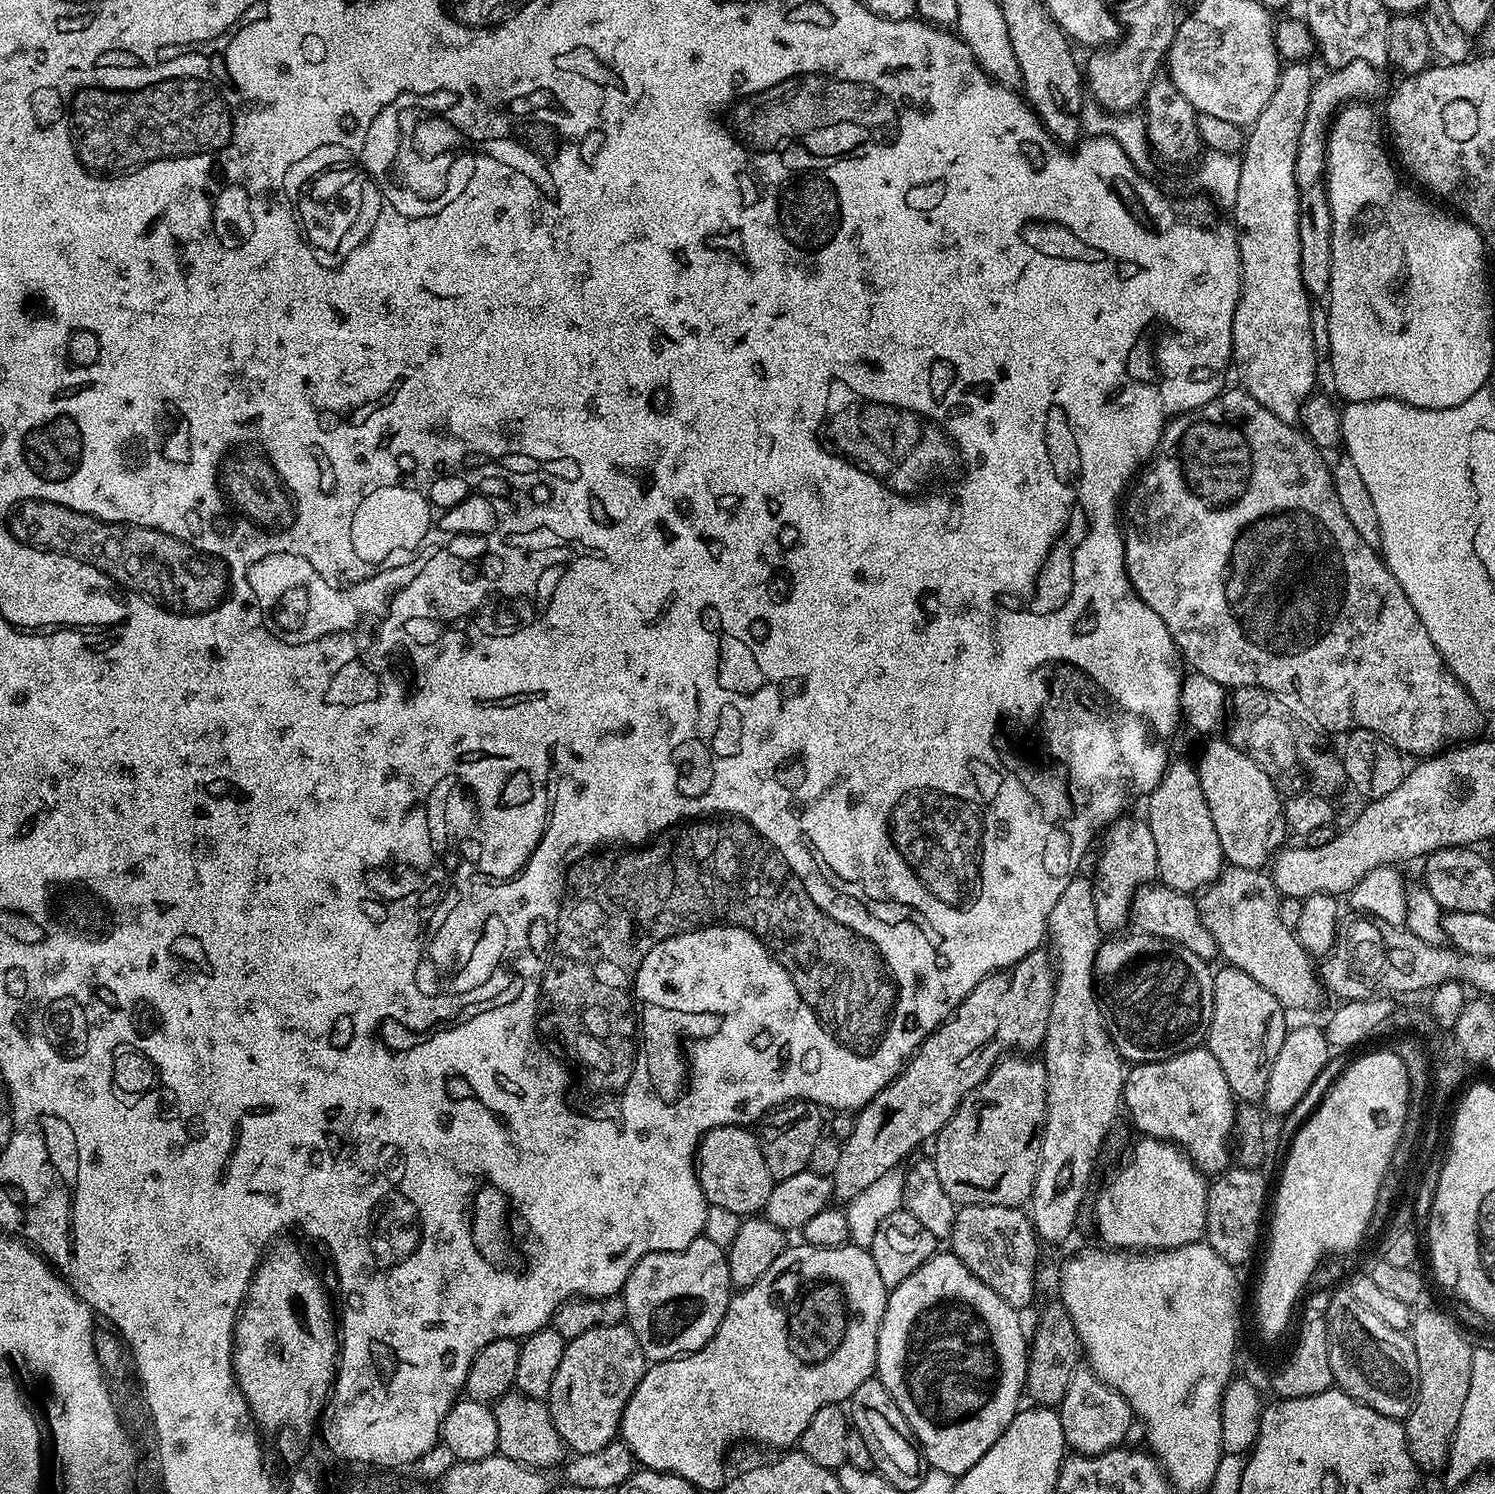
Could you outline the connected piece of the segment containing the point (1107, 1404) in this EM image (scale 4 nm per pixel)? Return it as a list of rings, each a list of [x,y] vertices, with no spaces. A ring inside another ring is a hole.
[[[1090,1370],[1080,1371],[1073,1371],[1070,1378],[1070,1386],[1066,1386],[1066,1394],[1058,1406],[1060,1421],[1062,1422],[1062,1434],[1064,1435],[1065,1445],[1073,1453],[1081,1456],[1097,1456],[1103,1452],[1109,1452],[1112,1448],[1119,1448],[1124,1444],[1126,1430],[1129,1429],[1134,1417],[1132,1408],[1128,1405],[1128,1400],[1122,1398],[1122,1394],[1118,1394],[1118,1390],[1114,1390],[1108,1384],[1104,1384]]]

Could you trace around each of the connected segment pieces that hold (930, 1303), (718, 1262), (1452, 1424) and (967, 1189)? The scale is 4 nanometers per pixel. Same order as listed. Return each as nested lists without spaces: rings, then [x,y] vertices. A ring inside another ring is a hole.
[[[948,1250],[937,1251],[935,1256],[930,1257],[922,1266],[918,1266],[918,1270],[914,1270],[914,1274],[906,1278],[906,1282],[902,1282],[889,1291],[886,1314],[878,1330],[875,1375],[882,1382],[882,1386],[886,1386],[890,1398],[894,1398],[898,1410],[902,1410],[902,1418],[906,1418],[912,1435],[920,1446],[923,1459],[933,1469],[945,1471],[946,1474],[955,1478],[963,1476],[966,1470],[970,1470],[970,1466],[974,1466],[974,1462],[978,1462],[978,1458],[982,1458],[982,1454],[986,1454],[986,1450],[990,1450],[990,1446],[994,1446],[994,1442],[998,1442],[1006,1426],[1010,1426],[1010,1422],[1016,1417],[1022,1404],[1020,1392],[1022,1396],[1028,1383],[1028,1349],[1030,1347],[1029,1337],[1020,1325],[1021,1319],[1021,1313],[1017,1309],[1008,1305],[998,1294],[994,1294],[994,1290],[990,1290],[986,1282],[977,1278],[958,1257],[953,1256]]]
[[[703,1234],[682,1250],[651,1252],[632,1267],[622,1295],[626,1302],[626,1323],[638,1338],[638,1346],[642,1346],[649,1361],[675,1360],[677,1356],[687,1356],[689,1352],[698,1351],[712,1340],[712,1335],[726,1314],[728,1301],[734,1295],[728,1253]]]
[[[1444,1312],[1415,1313],[1410,1329],[1414,1354],[1418,1354],[1418,1378],[1420,1389],[1416,1395],[1416,1404],[1403,1421],[1404,1433],[1410,1454],[1420,1468],[1421,1473],[1443,1473],[1448,1462],[1448,1451],[1458,1426],[1458,1418],[1462,1414],[1462,1406],[1466,1406],[1466,1394],[1470,1394],[1470,1370],[1472,1369],[1473,1345],[1468,1345],[1466,1337],[1460,1333],[1460,1328]]]
[[[1009,1055],[992,1067],[992,1073],[960,1103],[946,1126],[942,1126],[940,1133],[934,1137],[936,1153],[931,1153],[930,1159],[936,1163],[942,1190],[950,1194],[956,1205],[997,1204],[1019,1208],[1031,1201],[1040,1165],[1040,1136],[1044,1133],[1047,1085],[1048,1075],[1043,1059]]]

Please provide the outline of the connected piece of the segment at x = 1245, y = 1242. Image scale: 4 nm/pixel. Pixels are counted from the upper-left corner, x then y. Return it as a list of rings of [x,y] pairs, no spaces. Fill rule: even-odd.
[[[1229,1166],[1208,1185],[1206,1202],[1206,1242],[1222,1258],[1233,1266],[1241,1266],[1256,1252],[1256,1239],[1260,1236],[1260,1219],[1265,1219],[1264,1199],[1269,1199],[1270,1184],[1264,1181],[1263,1171],[1255,1168]]]

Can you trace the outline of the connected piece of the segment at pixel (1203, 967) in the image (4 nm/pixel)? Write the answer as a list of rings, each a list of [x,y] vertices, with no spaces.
[[[1132,930],[1129,936],[1116,934],[1100,945],[1094,962],[1096,998],[1100,1001],[1102,1018],[1108,1037],[1114,1042],[1125,1061],[1149,1064],[1152,1060],[1165,1060],[1205,1043],[1212,1007],[1214,1006],[1214,975],[1209,961],[1190,954],[1186,946]]]

